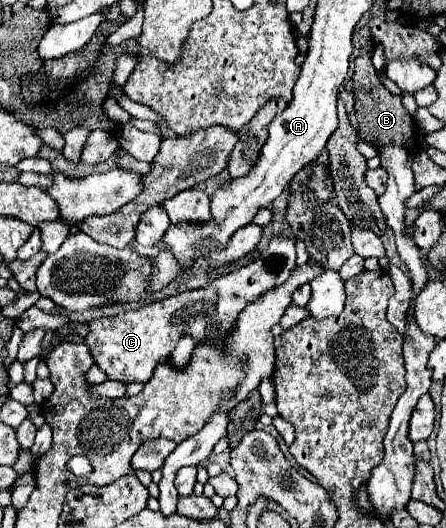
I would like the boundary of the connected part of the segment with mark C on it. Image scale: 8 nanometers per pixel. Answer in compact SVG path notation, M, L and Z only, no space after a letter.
M275 235L271 237L271 243L261 253L261 257L251 261L247 267L209 281L205 287L155 301L151 305L131 309L115 317L101 317L91 321L91 331L85 337L85 343L91 349L95 363L107 373L109 379L121 383L147 383L153 375L153 369L159 363L165 363L167 355L171 355L171 349L167 349L167 345L177 345L183 335L191 335L195 343L223 343L223 339L235 327L235 321L245 305L285 283L293 269L295 241L285 239L283 235Z

